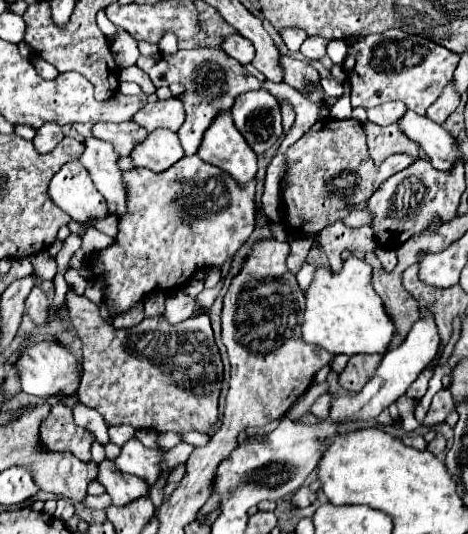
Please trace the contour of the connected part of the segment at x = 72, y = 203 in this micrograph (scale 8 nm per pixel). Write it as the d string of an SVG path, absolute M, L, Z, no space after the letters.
M80 161L66 163L52 177L48 191L52 201L80 225L94 225L110 213L106 199L102 199Z

